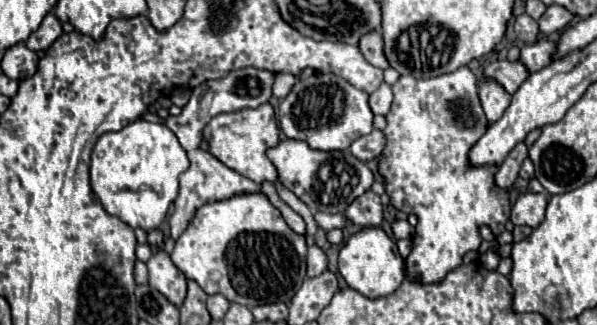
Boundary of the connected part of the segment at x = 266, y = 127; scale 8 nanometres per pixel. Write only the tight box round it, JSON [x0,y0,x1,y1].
[204,102,318,234]

